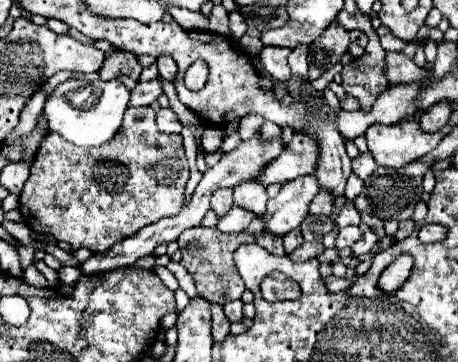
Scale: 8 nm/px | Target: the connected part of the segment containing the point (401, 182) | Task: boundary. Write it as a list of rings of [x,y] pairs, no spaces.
[[[412,162],[404,168],[376,168],[376,172],[372,172],[372,176],[368,180],[364,180],[364,188],[360,192],[360,196],[354,200],[354,206],[358,212],[372,212],[374,216],[378,216],[380,220],[408,220],[414,212],[414,206],[420,202],[422,196],[422,176],[424,172],[432,166],[432,162]]]

